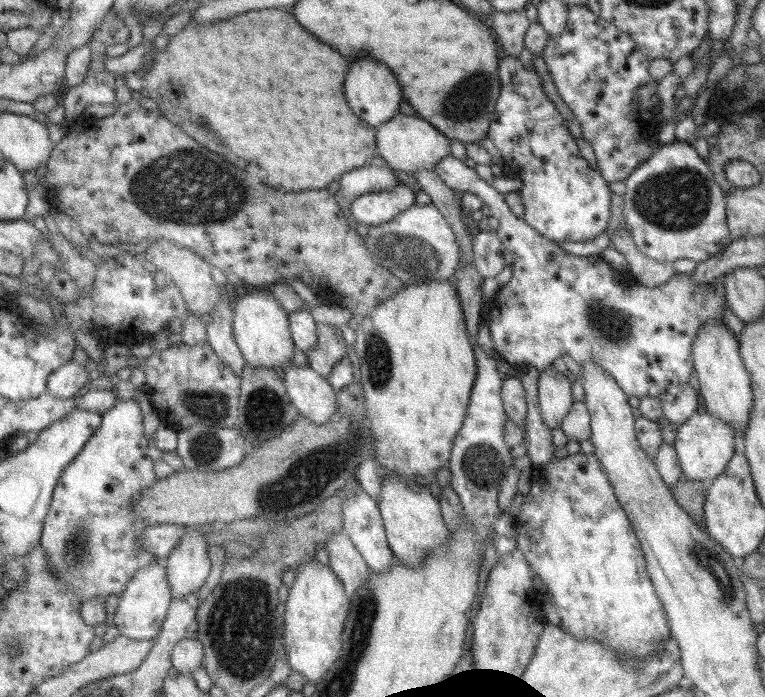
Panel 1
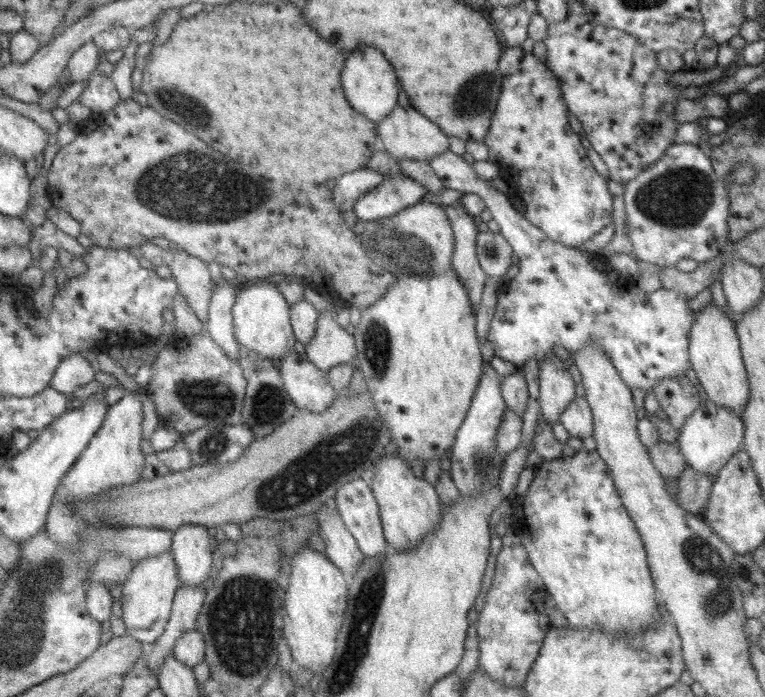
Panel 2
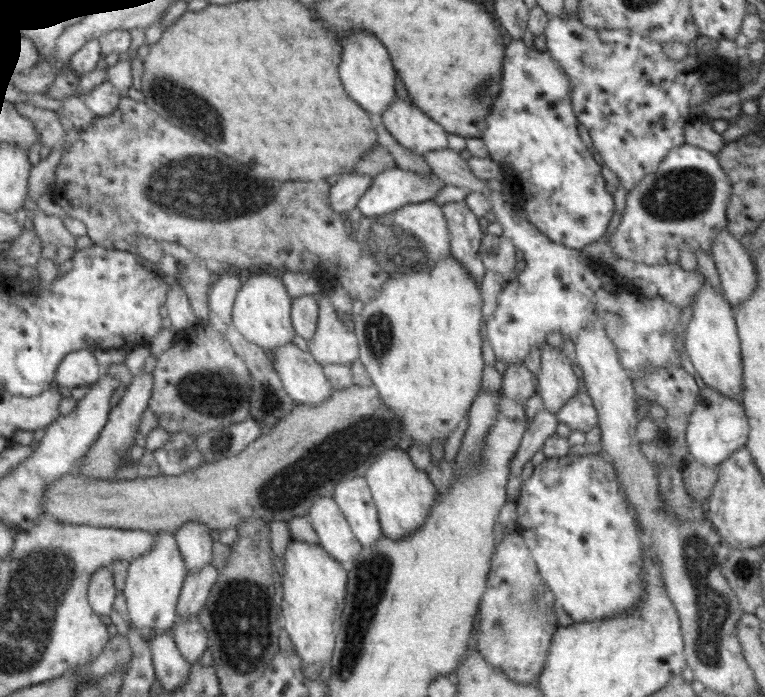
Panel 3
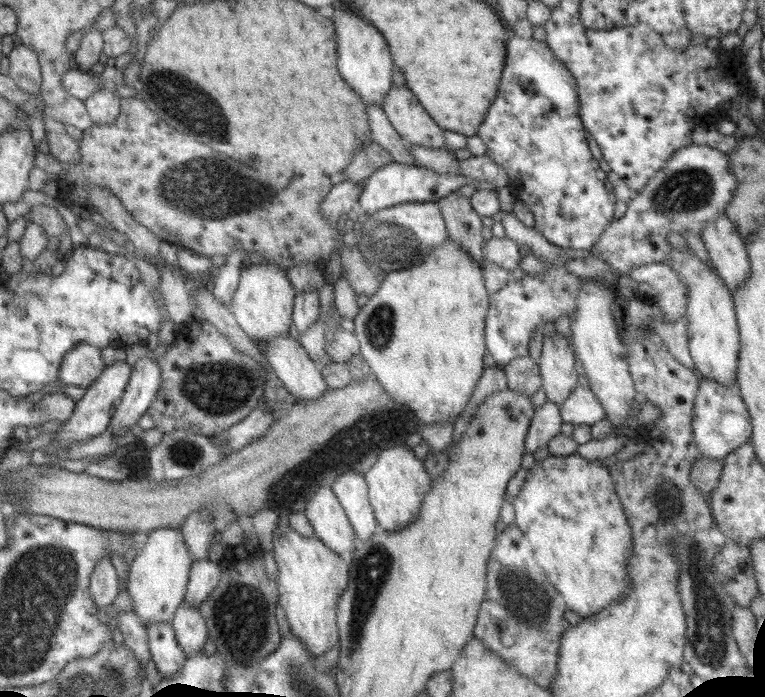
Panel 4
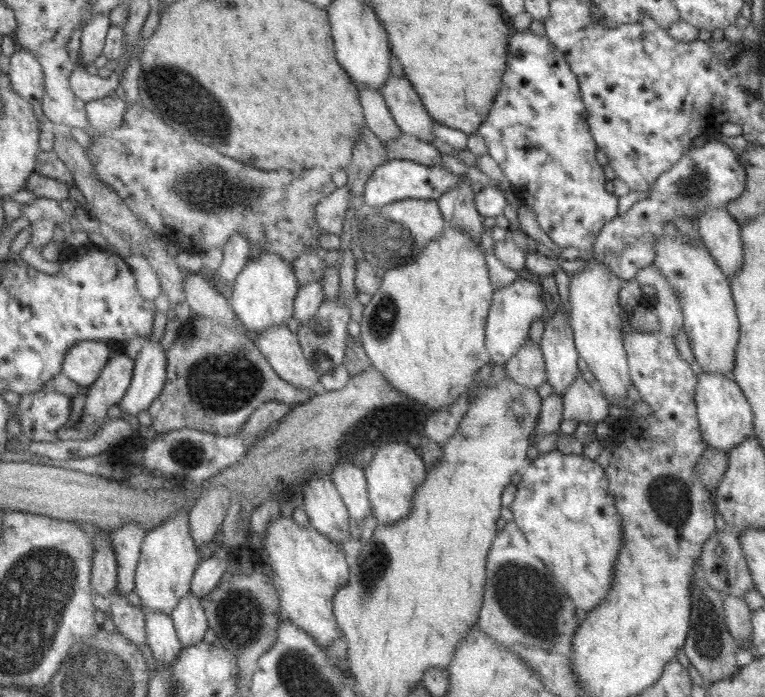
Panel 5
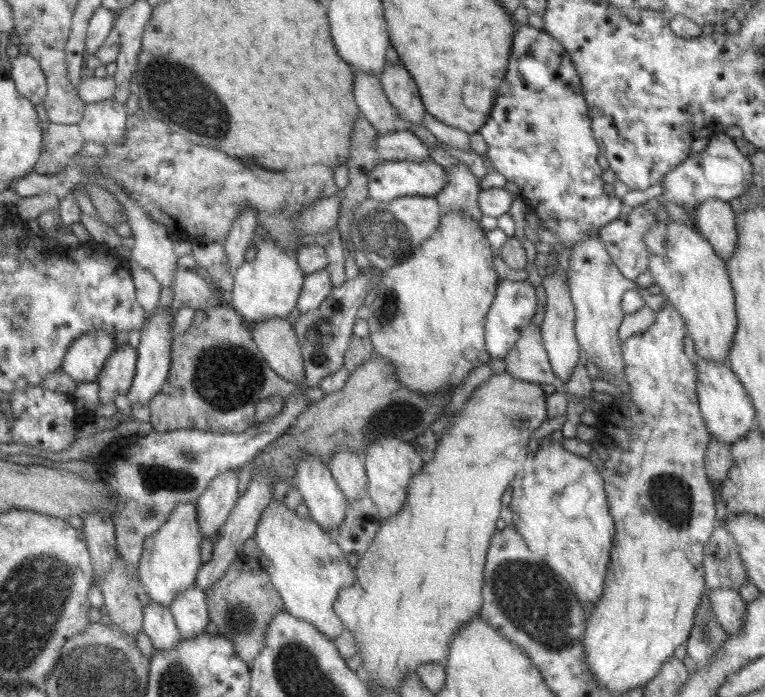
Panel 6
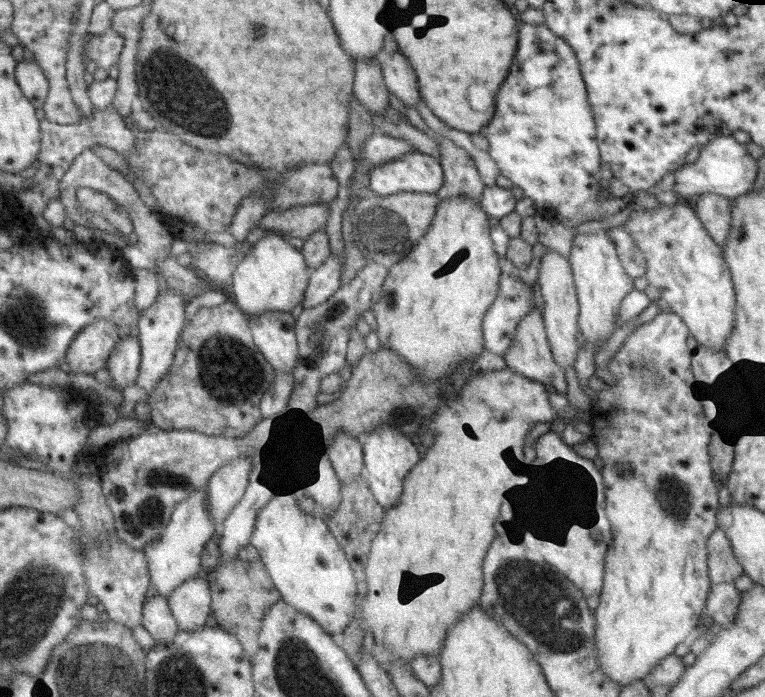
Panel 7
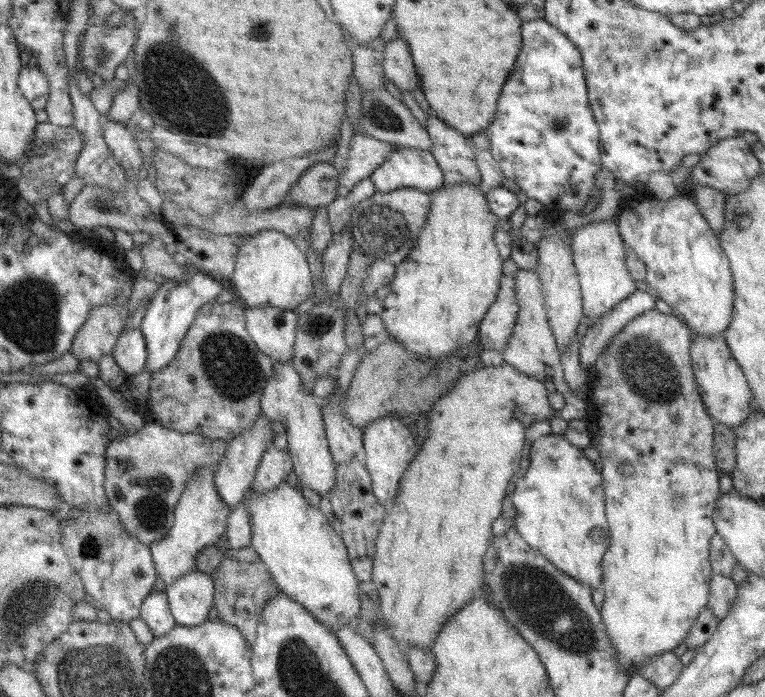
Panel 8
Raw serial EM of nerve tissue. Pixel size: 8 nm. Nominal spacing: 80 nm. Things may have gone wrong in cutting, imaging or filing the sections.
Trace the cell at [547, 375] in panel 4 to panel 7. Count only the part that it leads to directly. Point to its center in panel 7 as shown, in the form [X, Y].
[560, 317]

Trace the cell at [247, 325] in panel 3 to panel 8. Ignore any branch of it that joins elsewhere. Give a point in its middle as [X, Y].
[269, 271]

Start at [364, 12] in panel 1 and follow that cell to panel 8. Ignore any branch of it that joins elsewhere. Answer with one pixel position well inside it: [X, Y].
[463, 41]

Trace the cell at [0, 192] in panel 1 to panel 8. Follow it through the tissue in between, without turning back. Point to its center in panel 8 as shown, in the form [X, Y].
[12, 119]

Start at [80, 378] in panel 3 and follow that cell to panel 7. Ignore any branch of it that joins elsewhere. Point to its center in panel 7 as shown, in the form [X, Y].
[88, 353]

